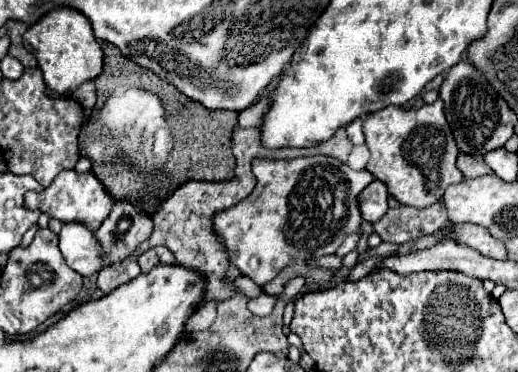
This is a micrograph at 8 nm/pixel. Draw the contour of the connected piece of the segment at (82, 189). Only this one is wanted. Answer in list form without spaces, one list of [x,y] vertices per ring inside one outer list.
[[[64,170],[56,176],[56,180],[44,188],[40,194],[36,192],[28,192],[24,196],[24,206],[28,210],[40,210],[44,214],[48,214],[50,218],[56,218],[64,224],[70,222],[78,222],[82,226],[86,226],[88,230],[98,230],[100,224],[104,222],[104,218],[108,216],[108,212],[114,206],[114,200],[106,194],[104,186],[94,178],[92,172],[88,174],[78,174],[76,170]]]

